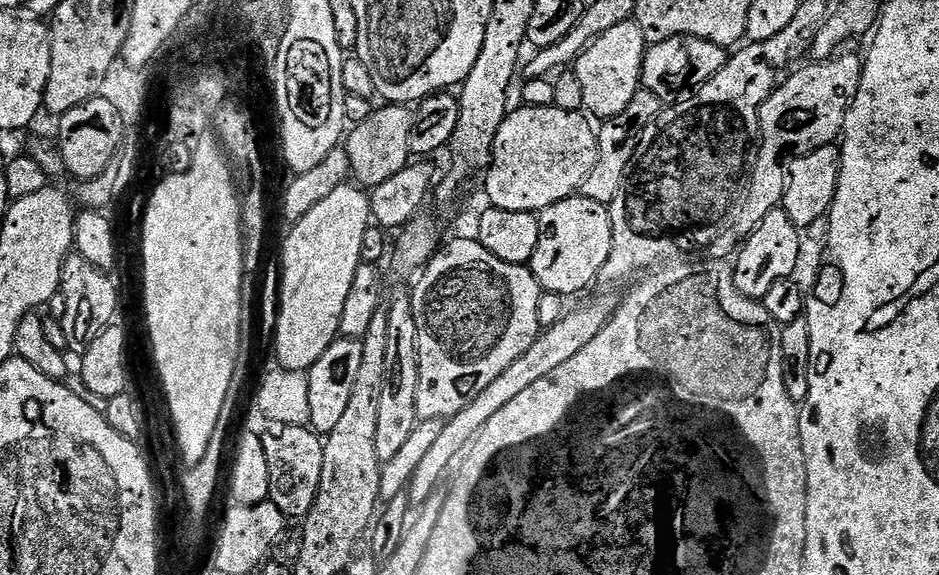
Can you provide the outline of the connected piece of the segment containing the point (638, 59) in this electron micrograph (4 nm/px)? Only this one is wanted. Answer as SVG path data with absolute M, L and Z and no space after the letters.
M630 19L626 22L618 22L618 26L596 37L584 49L584 53L574 61L578 86L582 86L583 111L589 117L600 116L601 121L610 120L622 114L626 106L630 106L630 102L642 88L640 75L645 47L646 41L642 30L636 24L635 19Z

